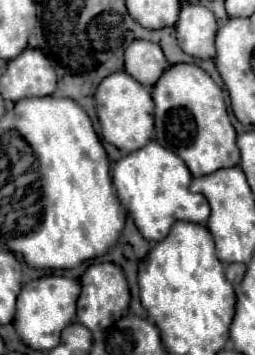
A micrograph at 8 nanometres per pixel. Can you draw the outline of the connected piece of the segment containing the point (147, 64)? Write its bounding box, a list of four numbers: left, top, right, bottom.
[124,39,168,87]

